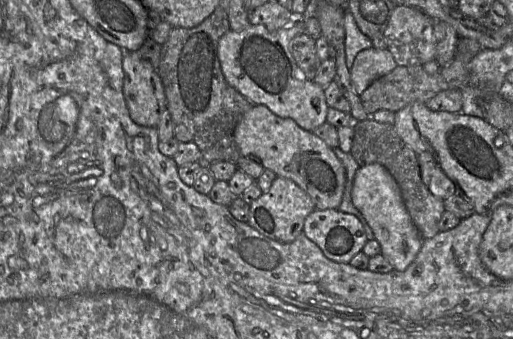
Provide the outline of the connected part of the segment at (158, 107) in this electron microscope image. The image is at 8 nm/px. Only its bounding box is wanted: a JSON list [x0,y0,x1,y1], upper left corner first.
[122,52,166,127]

